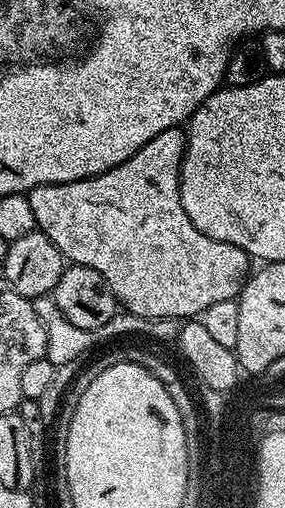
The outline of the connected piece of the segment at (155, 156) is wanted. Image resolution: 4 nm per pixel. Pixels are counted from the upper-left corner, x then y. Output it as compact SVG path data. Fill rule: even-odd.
M182 127L170 128L161 134L157 134L157 138L145 142L145 146L141 146L141 150L137 150L137 154L133 154L128 160L121 162L107 172L90 176L84 180L65 182L64 184L42 184L26 193L29 198L29 206L33 210L36 229L44 232L55 243L57 250L63 255L64 261L97 270L97 274L101 274L105 278L105 282L111 288L111 293L115 296L116 301L127 312L143 316L149 320L165 319L170 316L180 318L198 317L205 310L209 310L209 306L214 306L216 302L236 299L249 279L249 271L247 272L249 257L247 252L237 246L233 246L229 242L217 242L213 238L201 234L201 230L197 230L197 226L193 226L193 222L189 222L189 214L185 214L185 210L181 206L181 198L179 197L179 166L183 163L183 155L186 149L187 138L184 129Z

